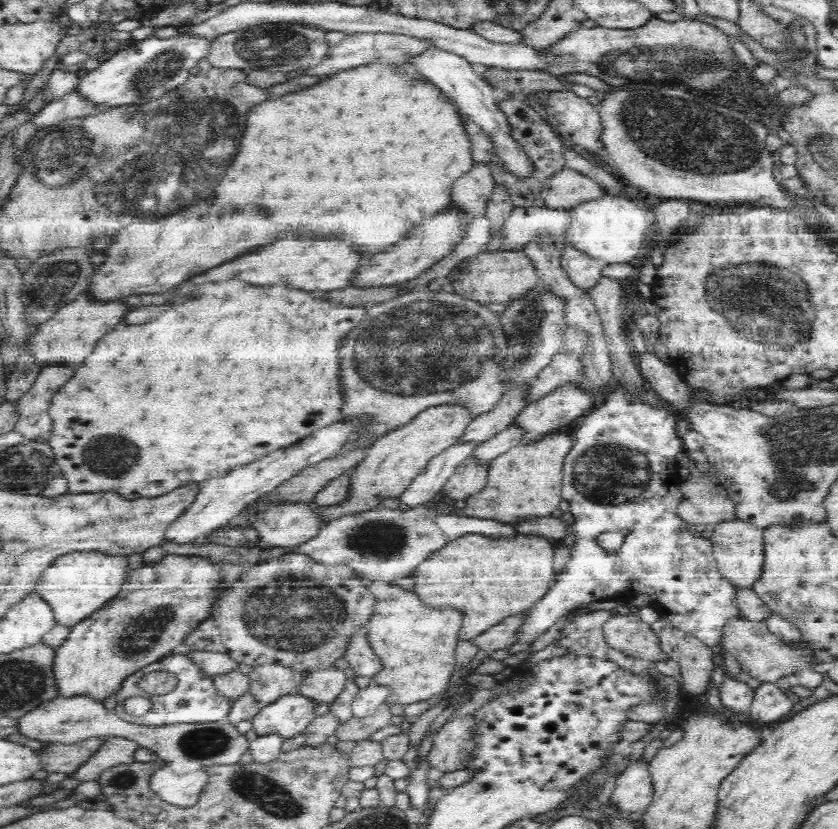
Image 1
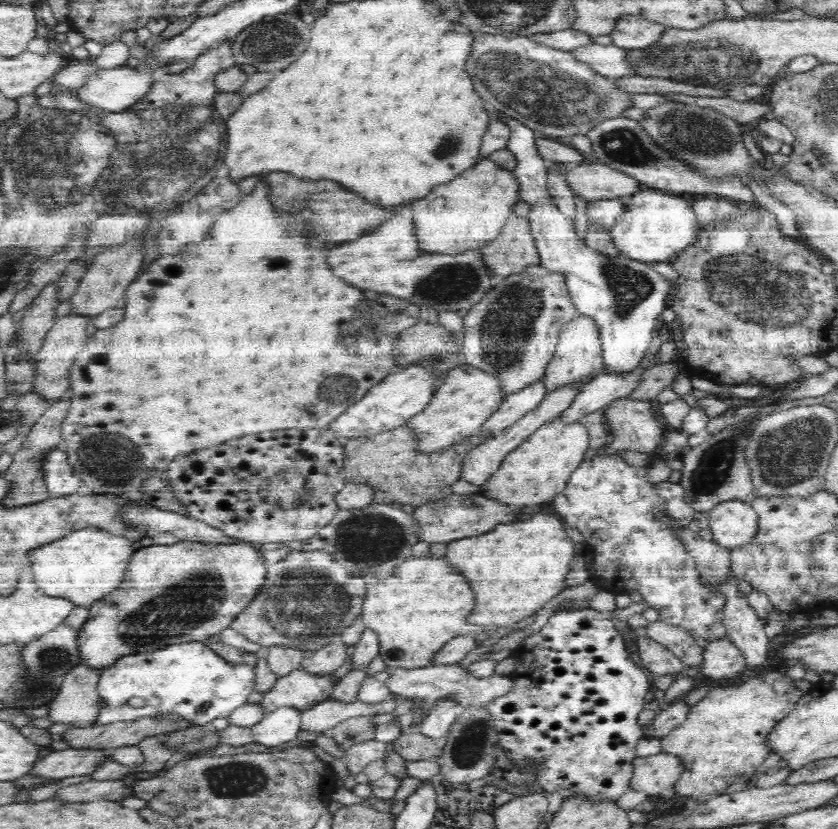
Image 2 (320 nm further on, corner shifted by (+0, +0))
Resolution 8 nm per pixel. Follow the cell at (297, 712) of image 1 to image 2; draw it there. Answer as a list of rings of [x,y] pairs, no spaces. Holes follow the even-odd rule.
[[[298,669],[277,679],[259,703],[264,716],[288,708],[302,714],[316,704],[328,700],[335,681],[331,675],[312,676]]]

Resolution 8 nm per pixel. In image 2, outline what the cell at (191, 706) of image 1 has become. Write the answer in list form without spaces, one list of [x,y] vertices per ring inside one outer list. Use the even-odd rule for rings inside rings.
[[[187,642],[167,646],[151,653],[142,653],[119,658],[114,665],[100,669],[97,690],[102,703],[107,707],[101,708],[99,724],[138,721],[148,718],[160,724],[168,716],[178,716],[187,725],[208,725],[218,718],[229,718],[236,709],[248,702],[248,696],[254,692],[254,669],[244,665],[230,665],[202,642]],[[130,698],[145,698],[146,705],[138,708],[128,703]]]

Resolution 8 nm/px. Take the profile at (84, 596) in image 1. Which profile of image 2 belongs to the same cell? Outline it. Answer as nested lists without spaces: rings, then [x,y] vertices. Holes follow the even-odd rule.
[[[84,529],[32,552],[30,572],[42,593],[64,598],[77,609],[83,609],[102,600],[120,586],[134,553],[126,537]]]

